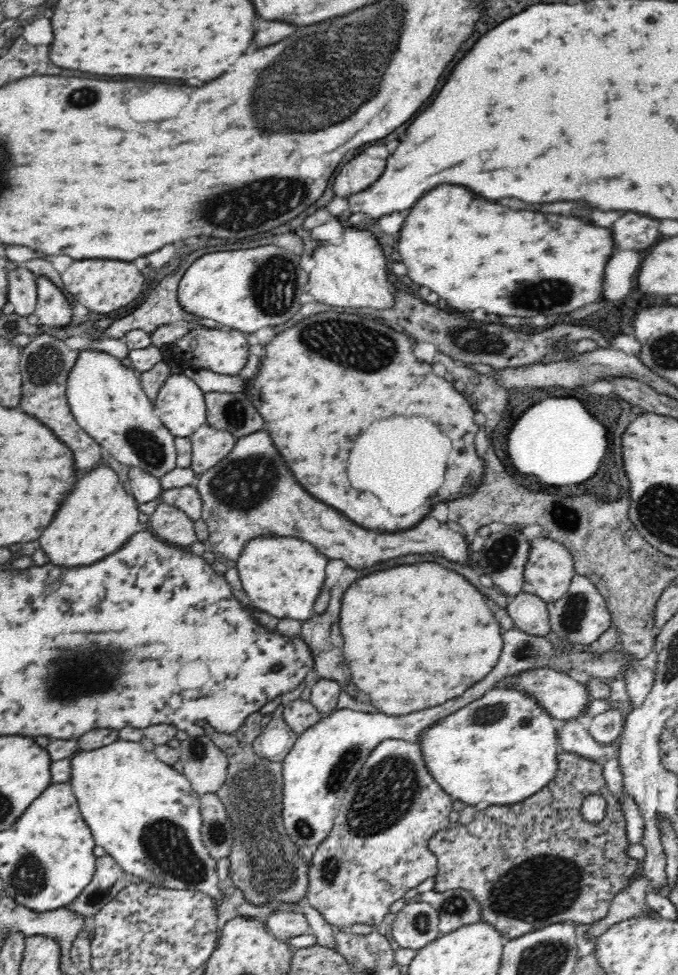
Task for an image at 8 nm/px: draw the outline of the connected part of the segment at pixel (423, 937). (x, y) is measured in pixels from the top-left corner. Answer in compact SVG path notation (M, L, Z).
M413 900L395 914L392 938L398 946L418 950L438 938L439 915L430 904Z

